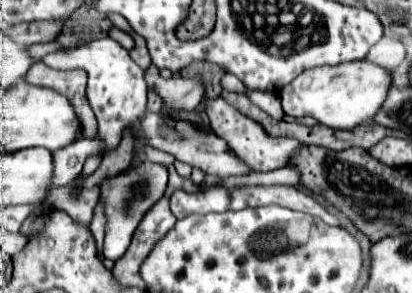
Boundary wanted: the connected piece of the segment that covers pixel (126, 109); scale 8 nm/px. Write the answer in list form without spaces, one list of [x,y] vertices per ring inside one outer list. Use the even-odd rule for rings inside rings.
[[[111,37],[95,39],[95,41],[75,47],[75,49],[49,53],[43,57],[43,63],[53,69],[83,69],[83,71],[87,71],[89,81],[87,81],[85,97],[99,121],[97,137],[79,139],[73,145],[67,145],[53,153],[53,161],[55,161],[53,185],[69,185],[73,179],[77,179],[87,157],[105,155],[105,153],[113,151],[121,143],[127,127],[131,127],[133,141],[141,143],[141,147],[155,147],[159,151],[165,151],[169,155],[173,155],[177,161],[183,161],[183,163],[191,165],[193,169],[201,169],[205,175],[213,175],[217,179],[227,179],[233,175],[249,175],[251,173],[251,167],[247,167],[213,129],[197,125],[191,119],[175,119],[175,117],[165,117],[163,113],[149,113],[147,111],[145,71],[131,59],[129,51],[123,49]]]

